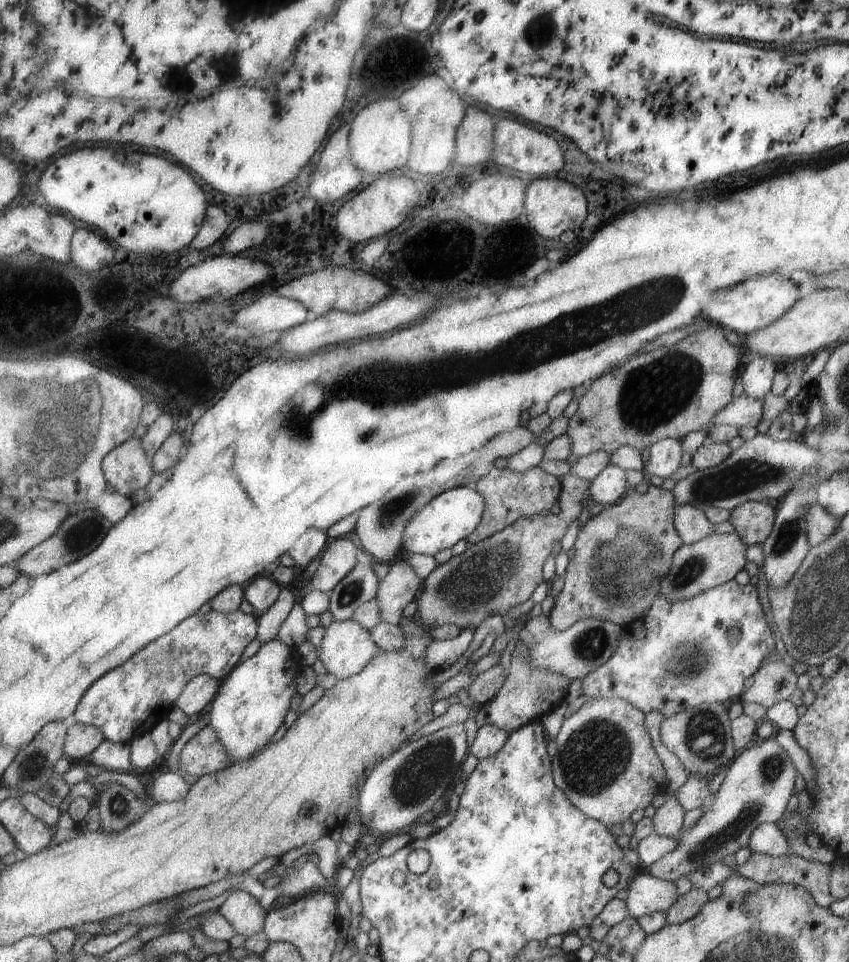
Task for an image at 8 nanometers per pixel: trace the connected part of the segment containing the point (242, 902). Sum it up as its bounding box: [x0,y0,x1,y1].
[216,889,265,938]

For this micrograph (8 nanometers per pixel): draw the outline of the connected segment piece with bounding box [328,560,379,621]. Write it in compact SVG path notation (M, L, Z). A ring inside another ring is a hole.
M372 560L367 565L356 565L329 591L328 610L331 611L335 621L351 619L356 610L367 602L370 598L376 596L378 589L378 578L372 571Z

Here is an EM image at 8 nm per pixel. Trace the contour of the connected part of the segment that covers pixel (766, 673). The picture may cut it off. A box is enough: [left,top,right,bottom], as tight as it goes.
[739,660,797,708]

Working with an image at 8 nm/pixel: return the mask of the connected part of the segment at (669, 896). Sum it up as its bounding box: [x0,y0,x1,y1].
[625,869,677,919]

